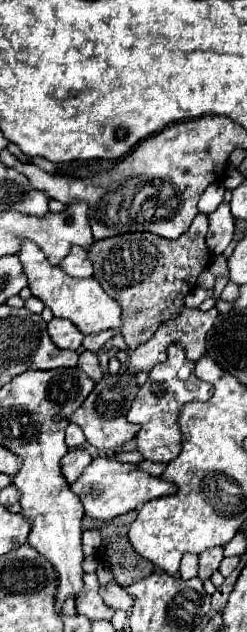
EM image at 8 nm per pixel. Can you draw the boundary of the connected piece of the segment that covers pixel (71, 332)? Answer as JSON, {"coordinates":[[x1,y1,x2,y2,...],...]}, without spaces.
{"coordinates":[[53,317,47,323,47,331,49,331,51,341,59,349,73,349,75,351,81,345,81,339,83,339,83,333,75,325,71,325,67,319]]}

